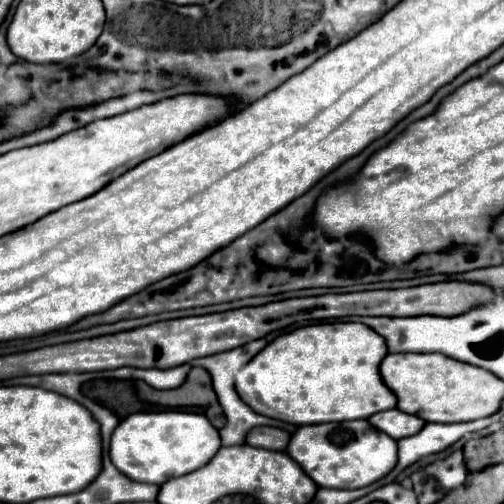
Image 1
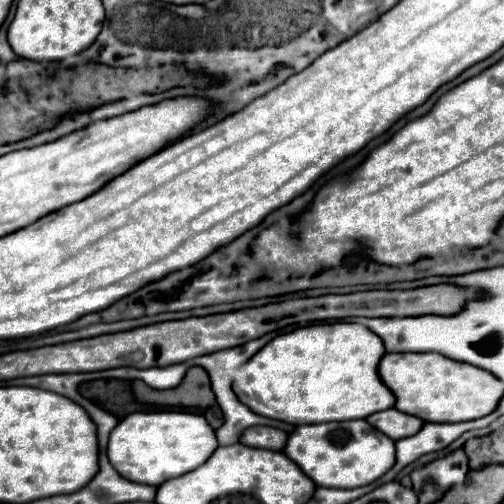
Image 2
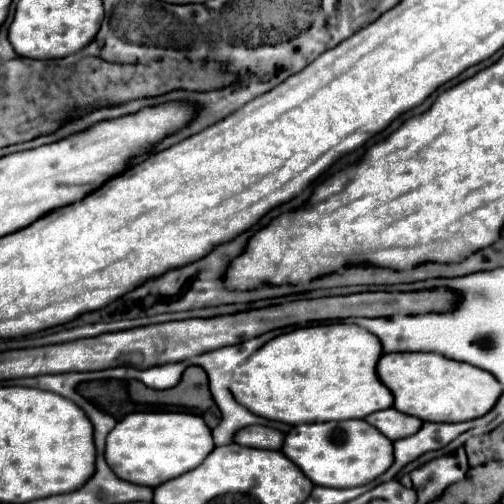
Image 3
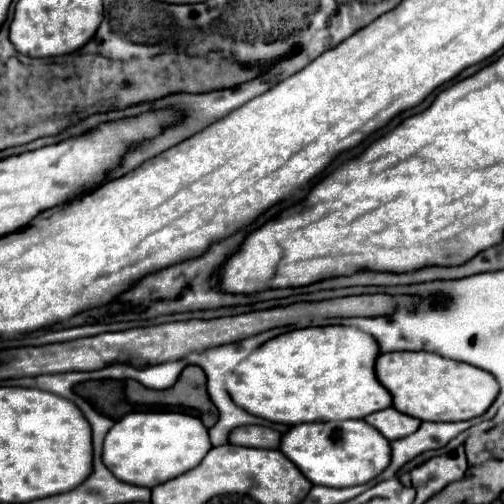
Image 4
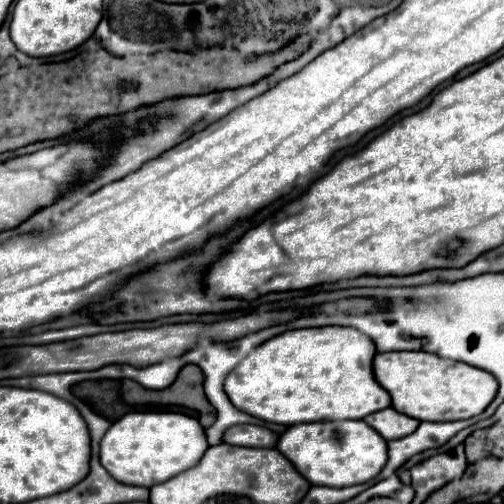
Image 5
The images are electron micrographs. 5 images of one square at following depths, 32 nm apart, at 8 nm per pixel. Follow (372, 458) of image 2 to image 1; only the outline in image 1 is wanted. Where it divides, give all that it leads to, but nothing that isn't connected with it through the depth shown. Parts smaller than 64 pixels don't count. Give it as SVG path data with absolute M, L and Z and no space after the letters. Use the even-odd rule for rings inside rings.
M366 420L300 426L292 434L286 454L322 488L362 488L380 480L396 466L396 442Z

